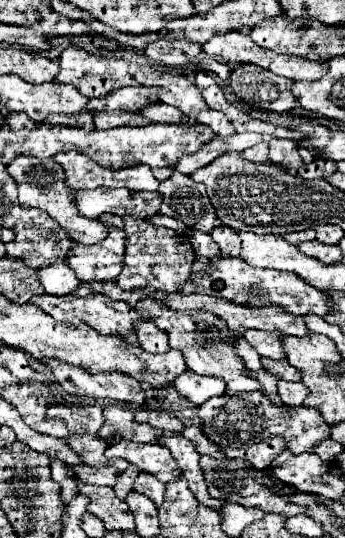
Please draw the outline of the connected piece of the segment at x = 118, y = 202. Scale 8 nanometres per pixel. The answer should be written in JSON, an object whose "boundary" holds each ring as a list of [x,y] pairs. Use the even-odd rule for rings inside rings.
{"boundary":[[[110,187],[80,189],[74,191],[72,197],[76,201],[78,213],[88,219],[96,219],[102,213],[146,219],[150,215],[156,215],[162,203],[162,197],[158,197],[158,193],[150,191],[134,193],[128,189],[110,189]]]}

